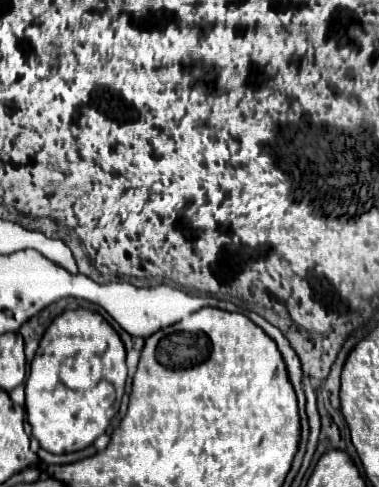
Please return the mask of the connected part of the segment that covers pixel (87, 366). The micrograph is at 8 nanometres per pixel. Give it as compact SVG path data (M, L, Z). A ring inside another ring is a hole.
M65 311L47 327L25 381L31 435L49 453L73 453L105 433L125 391L125 347L117 331L95 311Z

